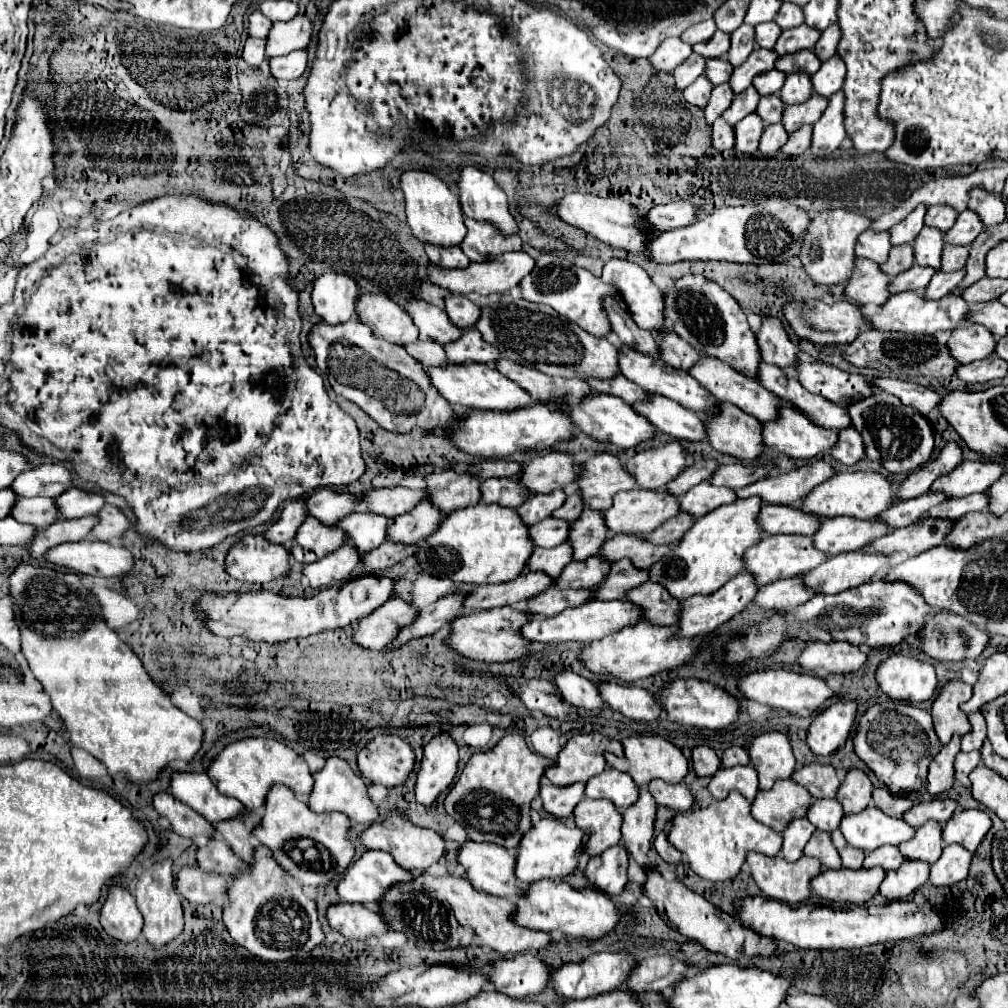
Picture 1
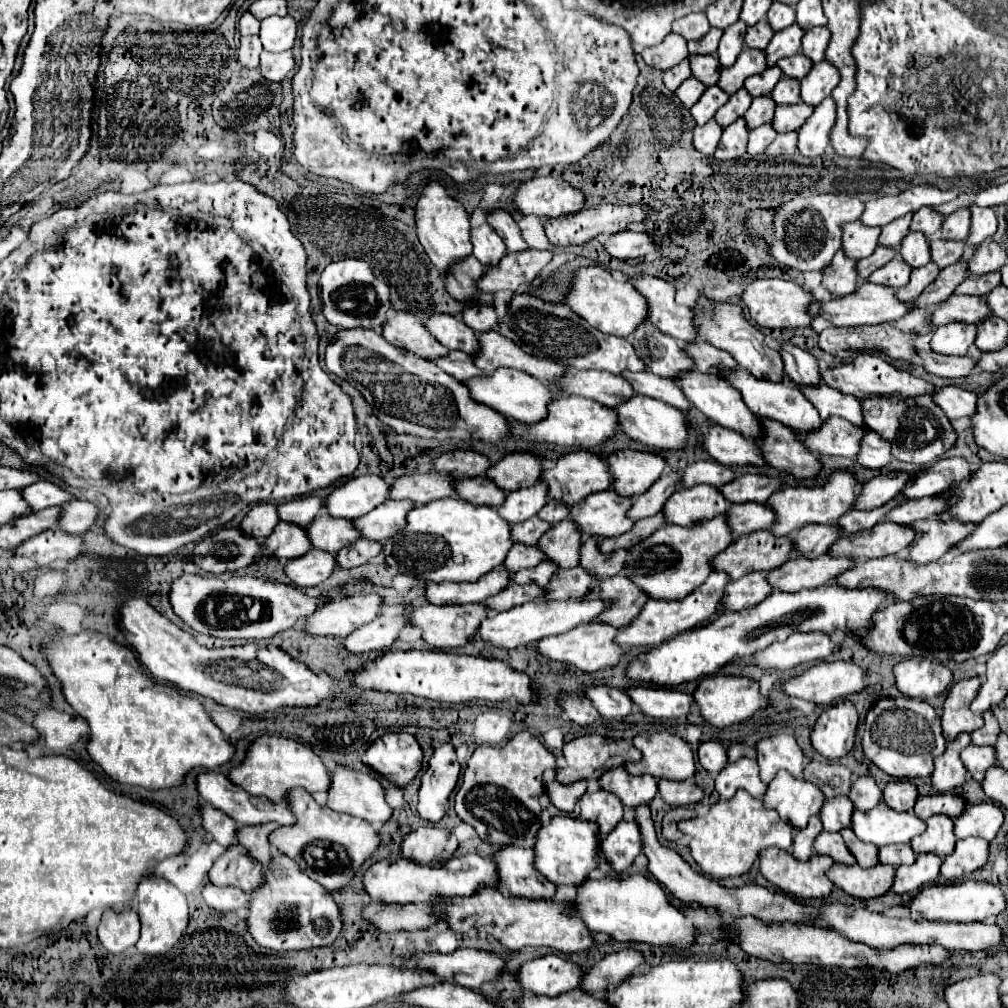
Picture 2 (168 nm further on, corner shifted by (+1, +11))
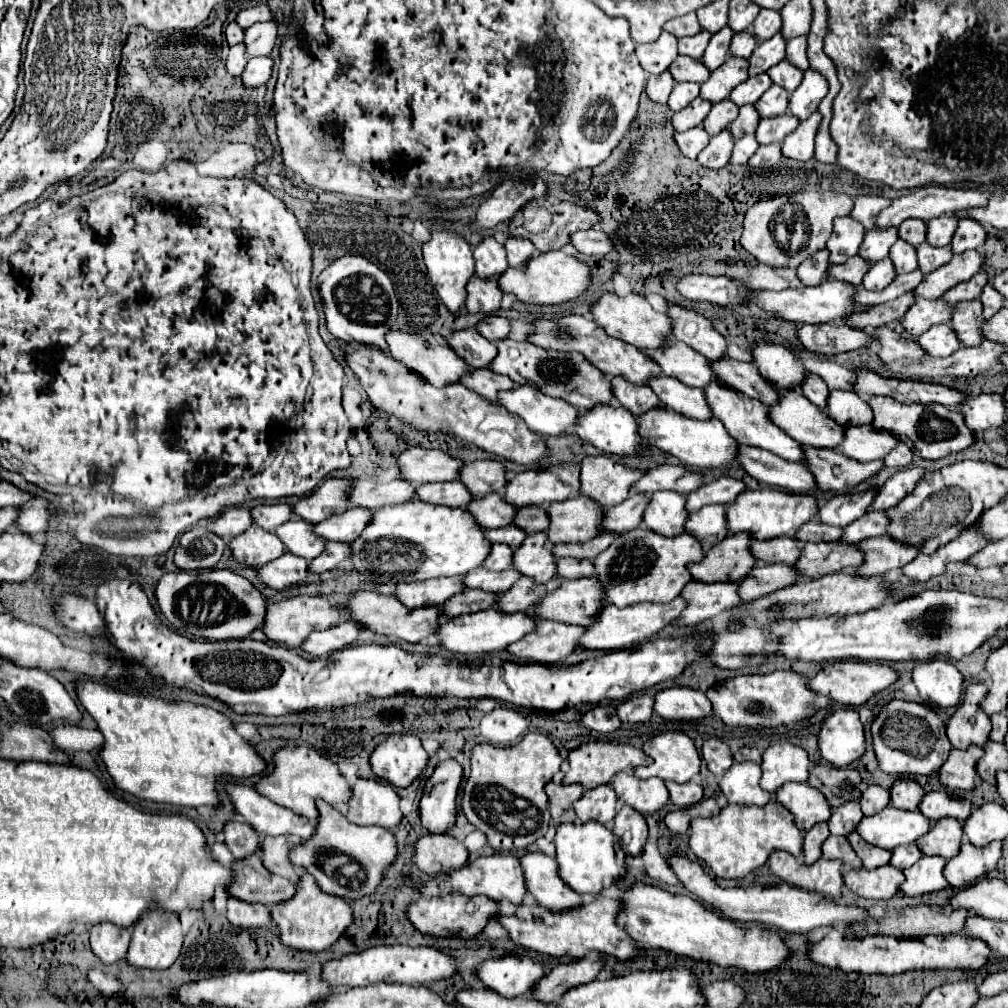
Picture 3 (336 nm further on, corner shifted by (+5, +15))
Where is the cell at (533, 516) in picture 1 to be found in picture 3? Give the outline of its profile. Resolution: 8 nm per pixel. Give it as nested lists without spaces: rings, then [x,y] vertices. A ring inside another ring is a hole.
[[[494,492],[484,498],[476,498],[468,504],[468,510],[472,516],[484,526],[484,528],[498,528],[502,524],[510,524],[516,518],[516,506],[508,504],[502,494]]]

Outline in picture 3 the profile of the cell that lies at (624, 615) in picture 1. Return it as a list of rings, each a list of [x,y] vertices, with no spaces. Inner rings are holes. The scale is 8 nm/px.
[[[488,608],[482,612],[474,612],[474,614],[462,614],[450,620],[442,620],[438,634],[440,640],[444,644],[446,650],[456,652],[456,654],[470,654],[470,656],[478,656],[478,654],[490,654],[490,652],[500,652],[506,650],[510,644],[518,642],[522,636],[530,634],[536,630],[536,618],[526,612],[500,612],[496,608]]]

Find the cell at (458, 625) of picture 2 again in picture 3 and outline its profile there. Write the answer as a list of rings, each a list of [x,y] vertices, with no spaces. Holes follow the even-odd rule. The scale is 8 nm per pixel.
[[[360,590],[354,594],[354,600],[346,604],[350,608],[350,614],[354,620],[362,622],[364,628],[374,630],[384,636],[392,636],[396,640],[406,640],[406,642],[420,642],[434,634],[438,630],[438,620],[442,616],[442,610],[438,606],[426,606],[426,608],[416,608],[410,610],[402,606],[402,602],[396,596],[388,594],[378,594],[378,592],[366,592]]]

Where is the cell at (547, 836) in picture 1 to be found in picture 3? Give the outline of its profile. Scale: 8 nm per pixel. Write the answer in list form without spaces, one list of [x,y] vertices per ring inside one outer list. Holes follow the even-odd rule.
[[[594,820],[584,824],[558,824],[554,846],[560,878],[566,884],[570,884],[570,888],[578,894],[596,896],[600,890],[610,888],[624,874],[624,852],[620,850],[620,844],[618,844],[618,858],[614,858],[616,842],[618,838],[608,828],[604,828]]]

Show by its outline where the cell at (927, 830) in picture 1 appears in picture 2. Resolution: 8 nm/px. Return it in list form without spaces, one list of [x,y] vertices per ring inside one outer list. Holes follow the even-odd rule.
[[[938,814],[926,820],[928,830],[922,836],[916,836],[910,846],[916,854],[922,852],[932,852],[938,854],[940,858],[948,856],[950,852],[954,852],[954,844],[956,844],[956,836],[954,836],[954,822],[950,816]]]

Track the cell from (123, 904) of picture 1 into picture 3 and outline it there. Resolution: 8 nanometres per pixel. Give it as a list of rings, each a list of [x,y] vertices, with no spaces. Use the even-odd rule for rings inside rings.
[[[98,922],[90,930],[92,952],[104,964],[124,960],[128,944],[130,944],[130,928],[116,926],[112,922]]]

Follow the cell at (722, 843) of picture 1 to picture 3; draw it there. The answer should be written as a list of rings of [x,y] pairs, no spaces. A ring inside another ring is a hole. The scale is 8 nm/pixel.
[[[778,802],[766,806],[728,804],[718,816],[694,818],[690,822],[690,850],[720,878],[744,878],[762,866],[772,850],[786,850],[794,856],[802,852],[802,832],[796,828],[792,814]]]

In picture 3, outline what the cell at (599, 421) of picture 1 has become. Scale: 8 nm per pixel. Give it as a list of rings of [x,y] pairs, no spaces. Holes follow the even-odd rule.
[[[652,408],[638,416],[638,432],[652,446],[660,448],[666,454],[676,456],[686,466],[700,468],[700,470],[724,466],[728,462],[734,462],[736,456],[736,440],[726,432],[724,424],[718,418],[696,420],[668,408]]]

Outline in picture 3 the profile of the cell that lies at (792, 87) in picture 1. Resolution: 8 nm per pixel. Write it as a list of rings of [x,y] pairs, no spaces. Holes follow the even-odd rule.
[[[770,86],[768,92],[762,94],[762,98],[756,102],[756,110],[760,118],[778,116],[788,112],[788,92],[782,86]]]

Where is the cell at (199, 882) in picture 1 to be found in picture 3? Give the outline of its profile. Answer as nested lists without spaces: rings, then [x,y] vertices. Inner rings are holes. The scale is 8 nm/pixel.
[[[228,898],[226,918],[240,928],[268,926],[270,924],[270,906],[260,902],[244,902],[240,898]]]

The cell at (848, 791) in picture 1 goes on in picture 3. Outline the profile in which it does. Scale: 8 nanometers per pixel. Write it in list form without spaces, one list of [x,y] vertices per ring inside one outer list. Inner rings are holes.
[[[870,784],[862,790],[862,796],[860,796],[860,806],[862,806],[862,812],[866,816],[870,814],[876,814],[880,812],[882,808],[886,808],[890,802],[890,794],[886,788],[878,786],[878,784]]]

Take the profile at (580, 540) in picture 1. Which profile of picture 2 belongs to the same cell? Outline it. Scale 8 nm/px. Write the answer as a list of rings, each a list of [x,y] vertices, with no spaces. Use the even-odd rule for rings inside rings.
[[[570,518],[554,524],[542,540],[538,540],[538,548],[546,552],[546,560],[554,562],[560,568],[574,568],[580,560],[580,532]]]

